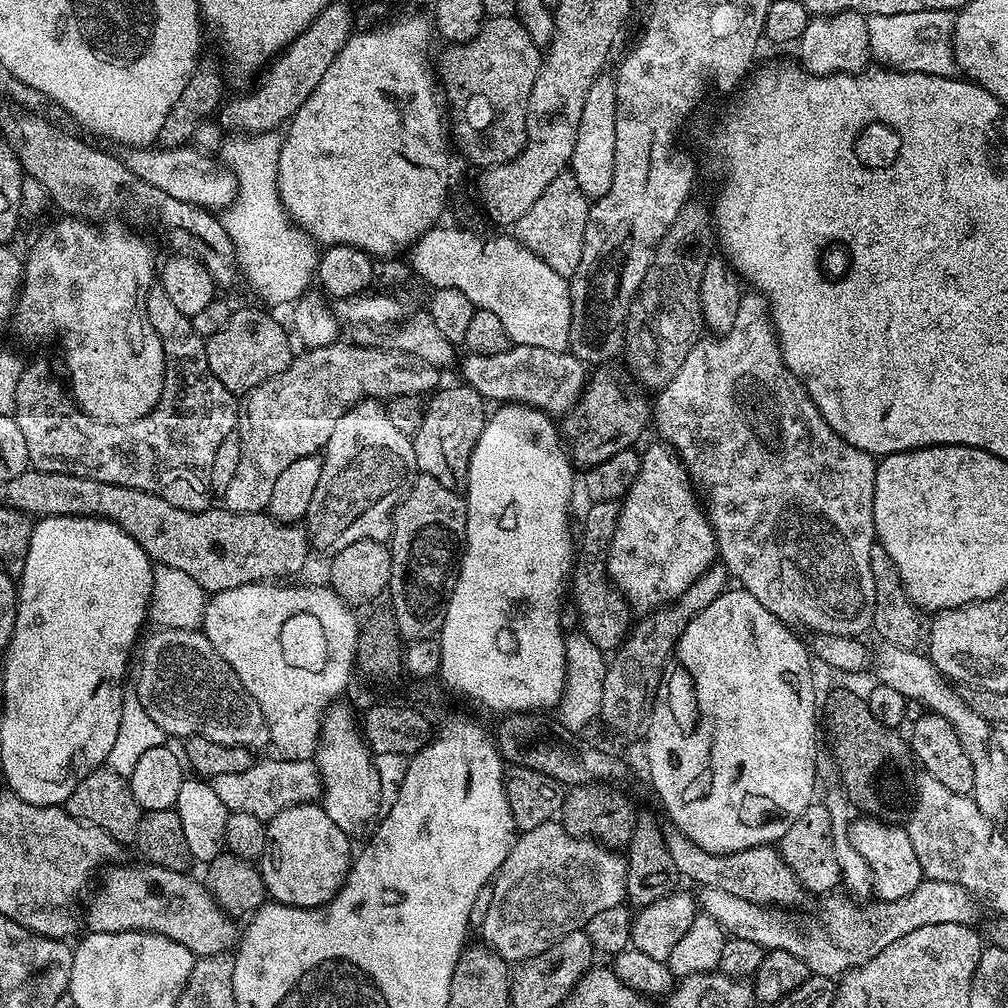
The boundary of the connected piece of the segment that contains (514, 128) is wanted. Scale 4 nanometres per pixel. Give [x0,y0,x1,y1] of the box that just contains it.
[438,16,541,170]

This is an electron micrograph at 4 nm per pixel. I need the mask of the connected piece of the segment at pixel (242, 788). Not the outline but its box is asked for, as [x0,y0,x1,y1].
[211,760,322,822]

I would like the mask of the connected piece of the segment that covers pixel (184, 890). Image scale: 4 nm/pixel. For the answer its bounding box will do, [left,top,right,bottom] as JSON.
[86,866,241,957]

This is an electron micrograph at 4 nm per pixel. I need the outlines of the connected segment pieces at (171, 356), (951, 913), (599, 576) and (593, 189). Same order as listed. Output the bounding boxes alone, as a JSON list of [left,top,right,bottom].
[[14,286,238,512],[698,878,982,978],[570,500,634,654],[569,72,617,200]]

